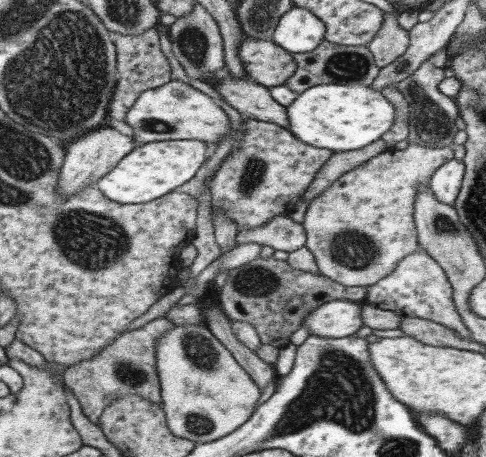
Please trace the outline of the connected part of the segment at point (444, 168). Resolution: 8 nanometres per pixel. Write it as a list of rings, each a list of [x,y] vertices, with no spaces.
[[[454,158],[442,163],[431,175],[428,185],[433,197],[439,203],[452,205],[463,179],[464,166],[461,160]]]

